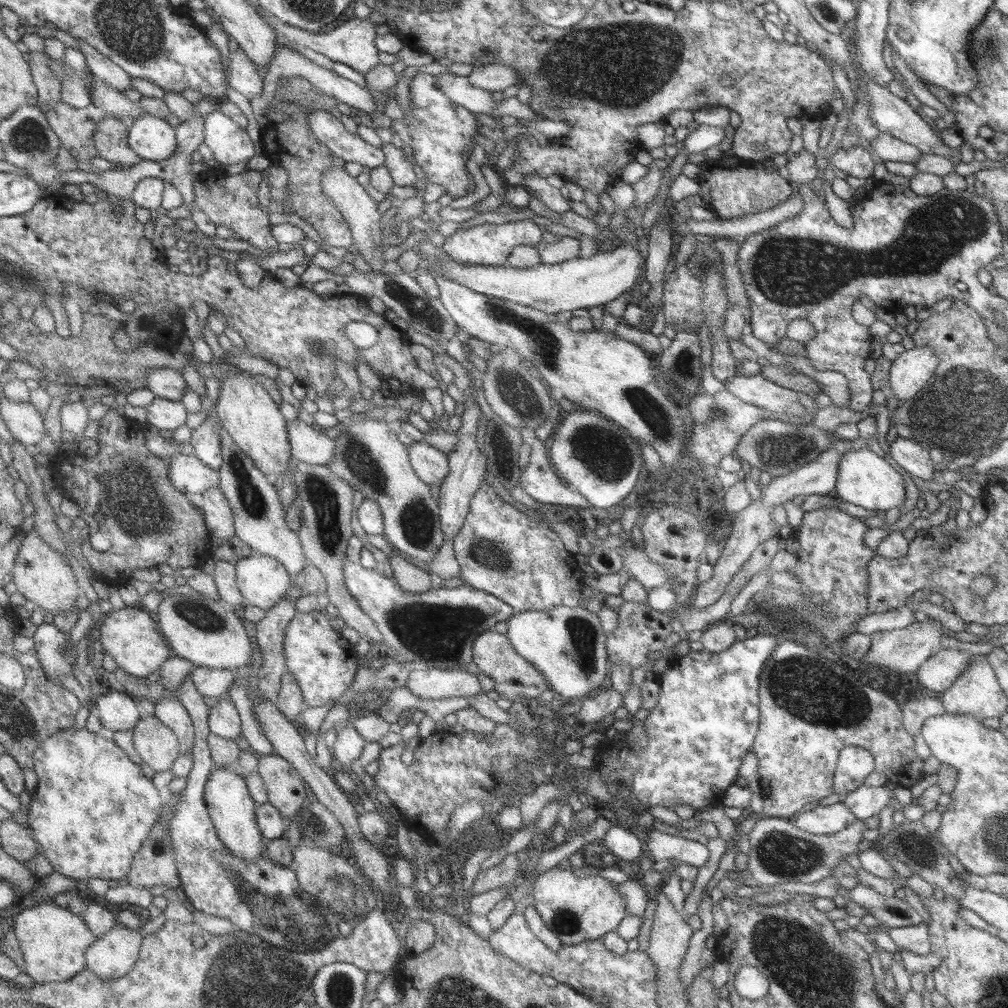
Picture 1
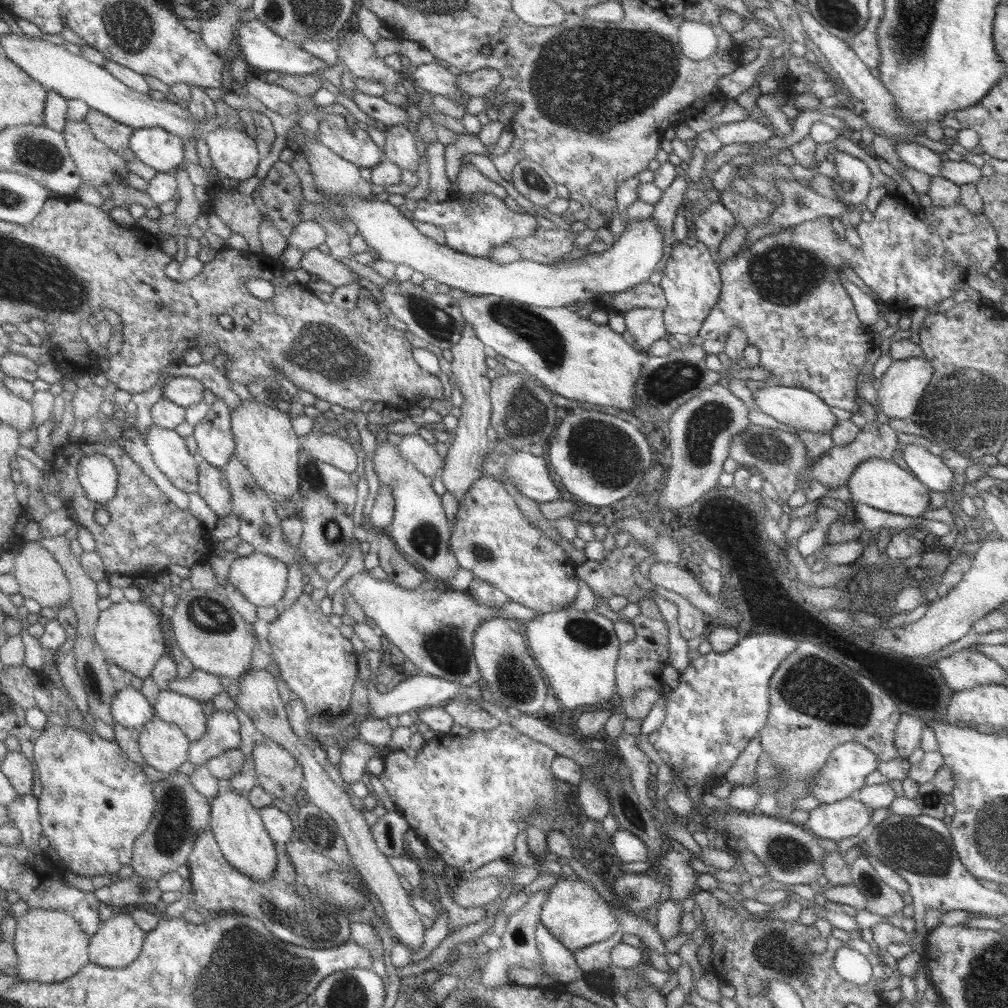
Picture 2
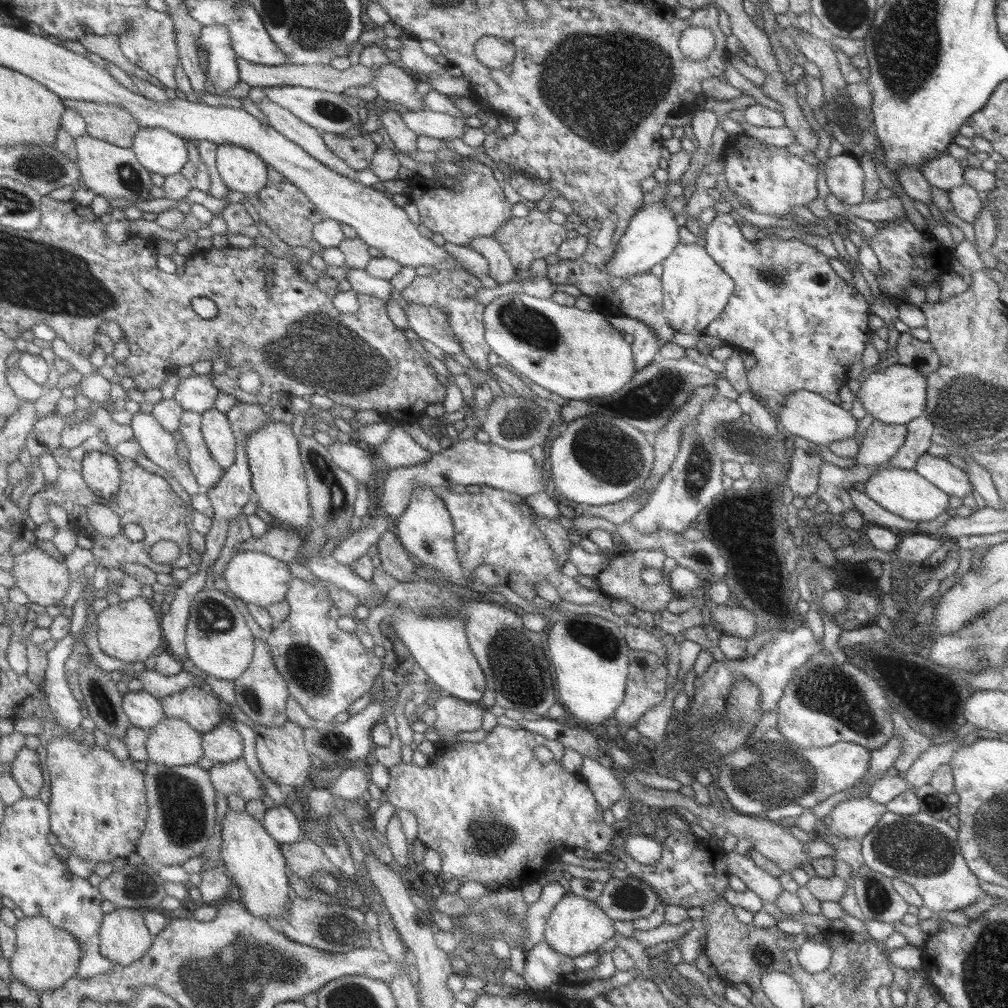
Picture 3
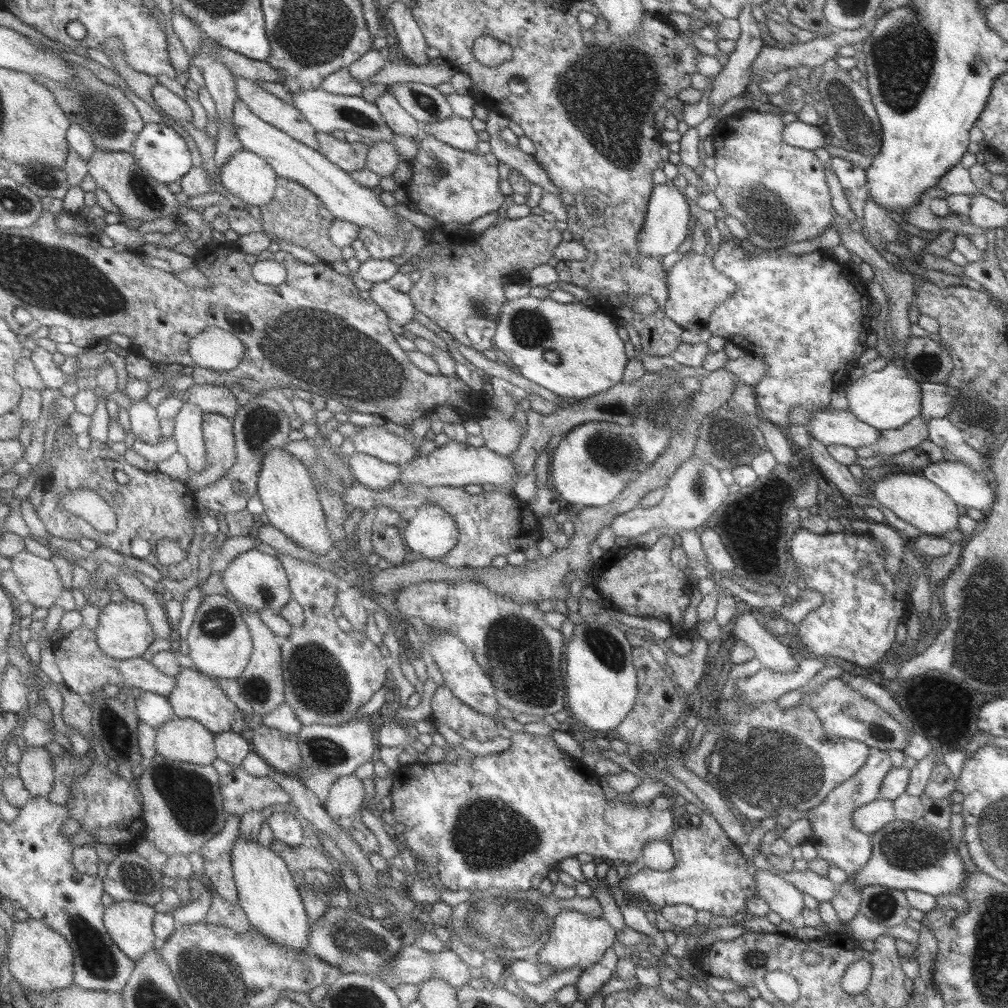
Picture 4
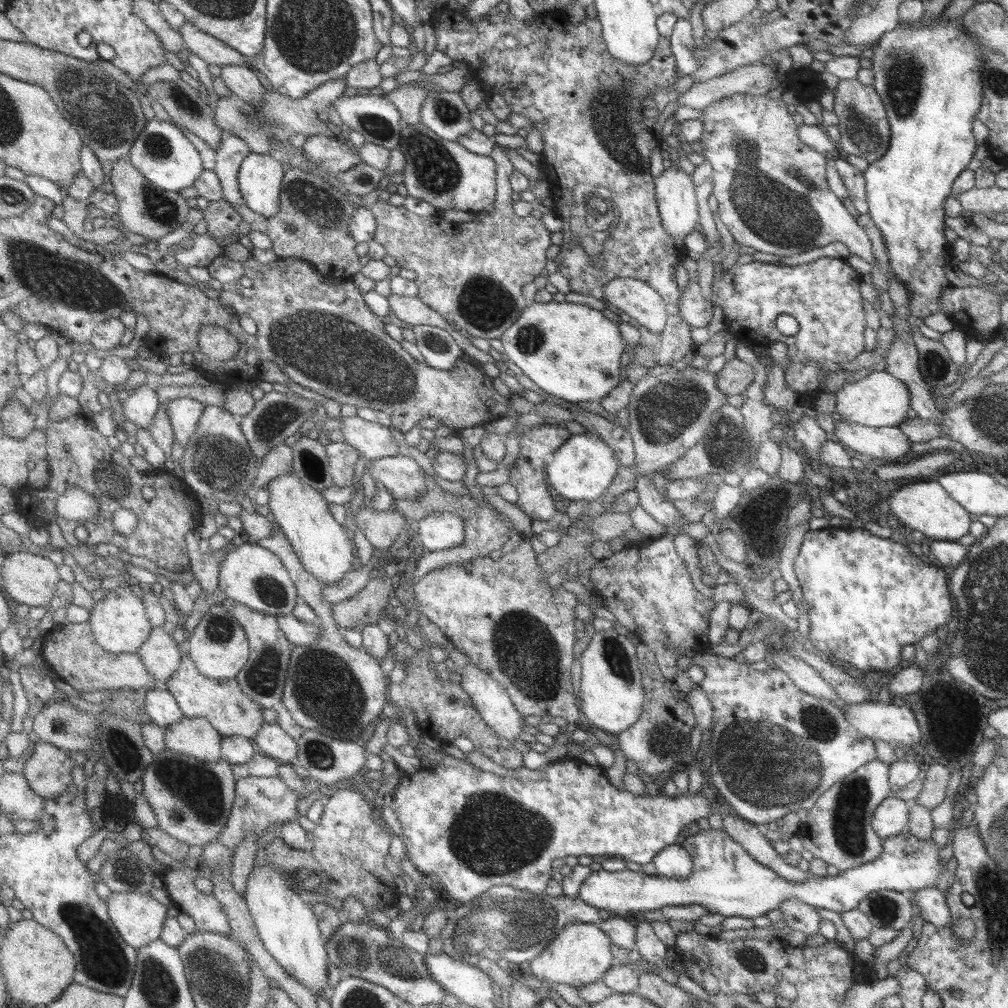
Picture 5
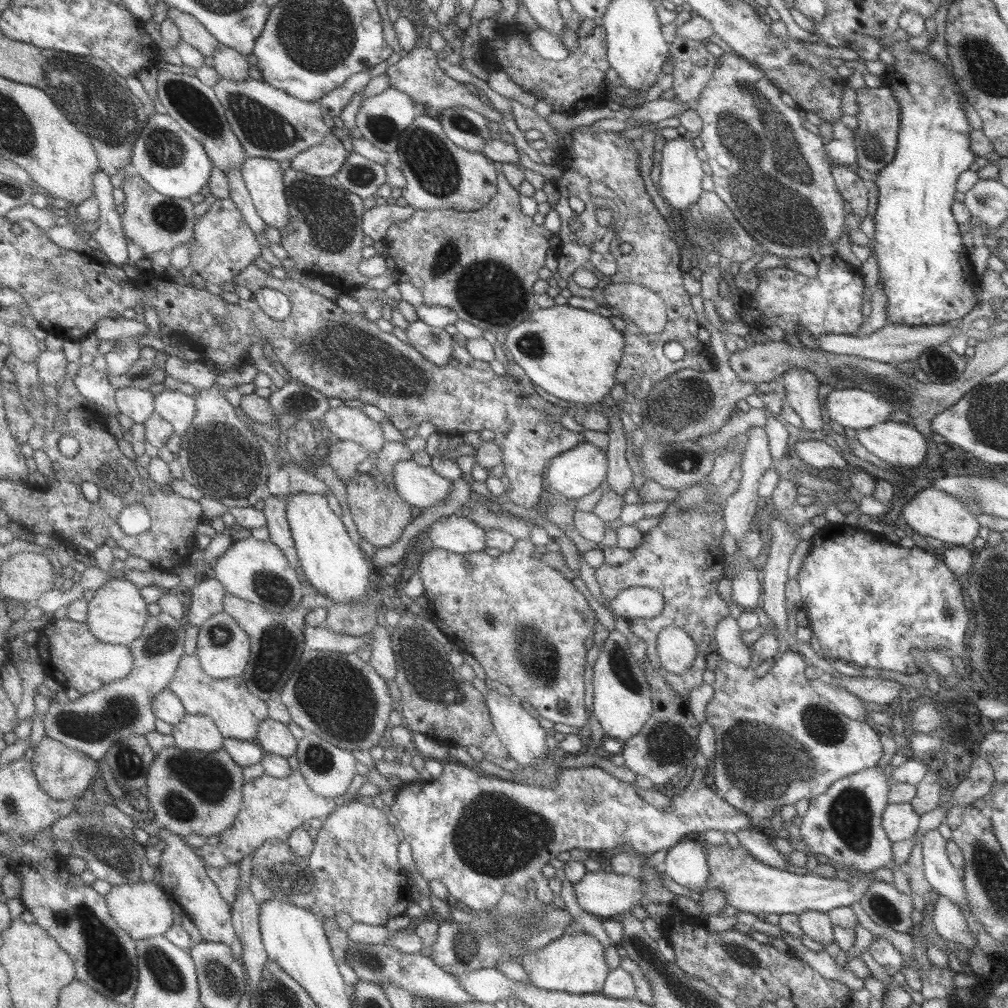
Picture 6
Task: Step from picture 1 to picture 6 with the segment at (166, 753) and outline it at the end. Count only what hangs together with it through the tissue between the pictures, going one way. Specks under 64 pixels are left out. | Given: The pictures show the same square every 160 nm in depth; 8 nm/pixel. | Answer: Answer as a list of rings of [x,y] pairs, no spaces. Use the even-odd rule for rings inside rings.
[[[187,713],[171,730],[176,747],[183,750],[217,752],[224,748],[225,737],[216,722],[202,714]]]

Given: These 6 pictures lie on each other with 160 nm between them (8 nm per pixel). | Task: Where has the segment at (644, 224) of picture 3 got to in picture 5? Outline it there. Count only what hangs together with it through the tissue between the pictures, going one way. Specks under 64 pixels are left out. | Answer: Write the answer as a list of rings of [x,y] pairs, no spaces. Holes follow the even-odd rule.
[[[672,165],[652,181],[662,227],[679,244],[698,220],[691,176]]]

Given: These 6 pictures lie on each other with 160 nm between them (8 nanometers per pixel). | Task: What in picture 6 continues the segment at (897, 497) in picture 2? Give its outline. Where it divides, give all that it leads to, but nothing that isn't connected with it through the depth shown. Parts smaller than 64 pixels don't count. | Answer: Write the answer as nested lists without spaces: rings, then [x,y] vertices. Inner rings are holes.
[[[934,487],[917,492],[902,508],[902,515],[899,517],[900,525],[907,531],[941,540],[945,546],[970,547],[971,540],[977,536],[979,530],[977,519],[961,501]]]

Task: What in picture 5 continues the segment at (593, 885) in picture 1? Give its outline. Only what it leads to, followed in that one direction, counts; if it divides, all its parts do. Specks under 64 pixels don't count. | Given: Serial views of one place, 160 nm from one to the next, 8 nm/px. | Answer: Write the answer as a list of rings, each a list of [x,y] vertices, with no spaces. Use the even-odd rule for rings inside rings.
[[[571,923],[554,935],[547,948],[524,967],[536,980],[566,984],[579,989],[602,978],[615,963],[609,952],[610,942],[597,924]]]

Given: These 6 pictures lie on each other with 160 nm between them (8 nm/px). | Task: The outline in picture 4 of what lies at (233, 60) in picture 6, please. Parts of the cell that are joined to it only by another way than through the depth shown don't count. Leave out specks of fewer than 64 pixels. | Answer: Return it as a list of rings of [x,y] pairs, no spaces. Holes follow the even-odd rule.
[[[236,77],[238,99],[242,100],[259,118],[272,123],[294,139],[319,151],[317,130],[295,106],[263,90],[257,82]]]

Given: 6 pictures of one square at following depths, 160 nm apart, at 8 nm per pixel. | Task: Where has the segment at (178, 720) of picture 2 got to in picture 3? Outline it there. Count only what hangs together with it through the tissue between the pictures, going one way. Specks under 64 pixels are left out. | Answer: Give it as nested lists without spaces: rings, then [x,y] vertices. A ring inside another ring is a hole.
[[[193,685],[167,696],[162,705],[167,717],[184,720],[203,734],[215,730],[227,716],[219,697],[205,685]]]

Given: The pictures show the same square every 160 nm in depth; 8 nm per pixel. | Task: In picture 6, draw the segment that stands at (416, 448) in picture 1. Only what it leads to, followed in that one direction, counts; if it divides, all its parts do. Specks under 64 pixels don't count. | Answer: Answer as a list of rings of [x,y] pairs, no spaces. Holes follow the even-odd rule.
[[[341,405],[325,414],[324,423],[341,441],[351,441],[373,453],[379,453],[387,442],[379,422],[371,420],[359,407]]]

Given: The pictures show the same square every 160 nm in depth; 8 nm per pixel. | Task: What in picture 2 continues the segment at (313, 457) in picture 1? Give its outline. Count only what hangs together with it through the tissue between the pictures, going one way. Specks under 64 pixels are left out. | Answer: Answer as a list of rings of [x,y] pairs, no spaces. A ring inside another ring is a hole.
[[[312,430],[301,439],[303,451],[309,451],[323,462],[355,477],[355,472],[359,468],[359,456],[355,454],[355,448],[347,439],[339,438],[338,435],[315,433]]]

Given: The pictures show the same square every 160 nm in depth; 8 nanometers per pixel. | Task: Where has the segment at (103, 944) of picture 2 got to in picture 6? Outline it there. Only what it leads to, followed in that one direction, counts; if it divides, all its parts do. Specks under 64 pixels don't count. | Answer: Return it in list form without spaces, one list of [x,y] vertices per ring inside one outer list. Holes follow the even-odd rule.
[[[156,879],[114,886],[105,898],[109,913],[117,924],[137,941],[164,935],[175,925],[177,908],[171,901],[171,896]]]

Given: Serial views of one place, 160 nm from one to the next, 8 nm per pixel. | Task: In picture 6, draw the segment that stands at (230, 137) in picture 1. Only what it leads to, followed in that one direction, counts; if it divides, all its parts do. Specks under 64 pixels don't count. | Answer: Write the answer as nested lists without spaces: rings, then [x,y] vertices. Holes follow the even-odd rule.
[[[248,157],[241,168],[261,218],[279,231],[293,221],[285,190],[284,170],[276,159]]]

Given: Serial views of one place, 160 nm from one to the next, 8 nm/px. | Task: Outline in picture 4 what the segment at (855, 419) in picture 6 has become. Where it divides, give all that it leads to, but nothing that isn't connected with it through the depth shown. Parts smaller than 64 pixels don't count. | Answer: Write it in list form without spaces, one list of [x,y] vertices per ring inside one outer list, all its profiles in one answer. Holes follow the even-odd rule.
[[[888,361],[882,370],[870,374],[863,373],[861,377],[852,379],[851,384],[845,386],[845,400],[847,411],[859,422],[877,431],[894,430],[918,417],[921,400],[920,384],[913,381],[904,369]]]

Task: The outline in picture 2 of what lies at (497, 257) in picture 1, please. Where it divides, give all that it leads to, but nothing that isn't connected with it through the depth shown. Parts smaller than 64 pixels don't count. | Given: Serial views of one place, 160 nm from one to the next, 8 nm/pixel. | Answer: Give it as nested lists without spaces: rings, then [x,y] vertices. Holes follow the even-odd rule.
[[[489,193],[476,195],[475,200],[449,197],[445,201],[428,202],[426,199],[419,199],[410,217],[440,226],[444,230],[445,245],[479,258],[490,258],[492,248],[527,237],[537,230],[533,212],[513,212],[505,204],[505,200]]]

